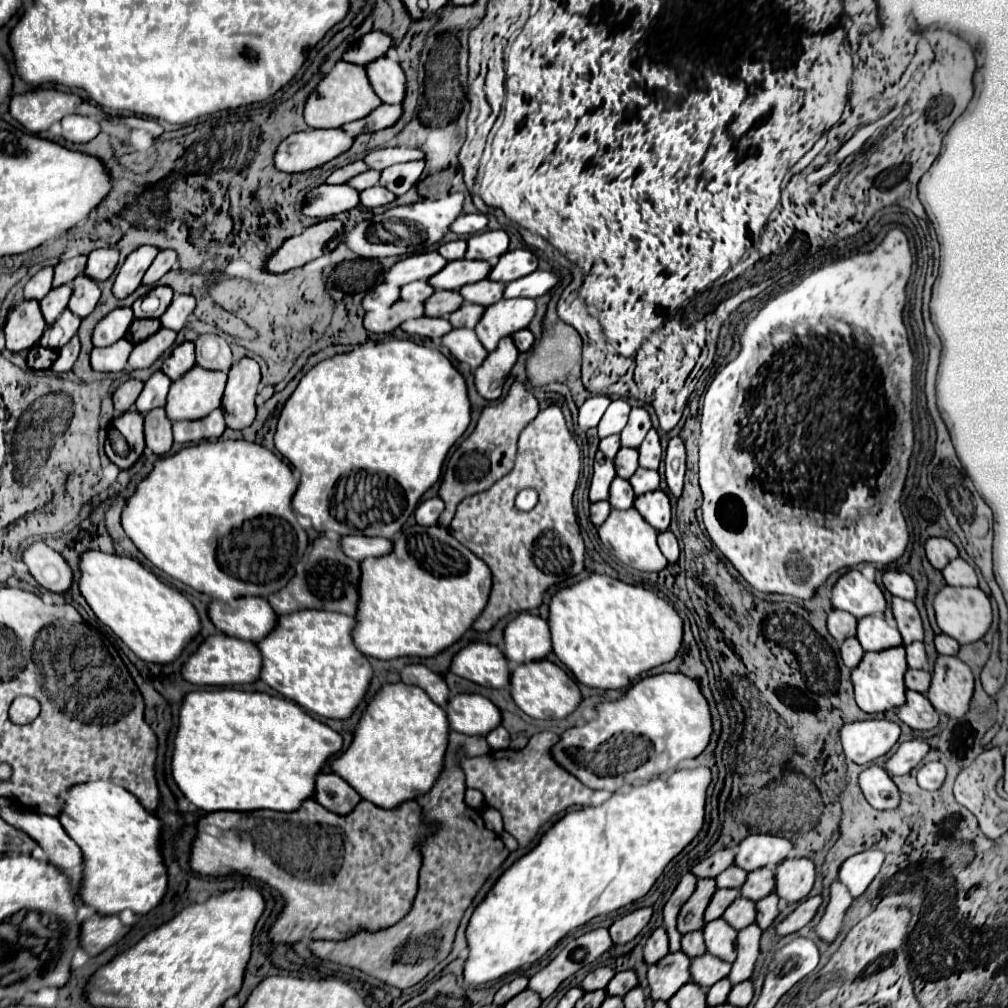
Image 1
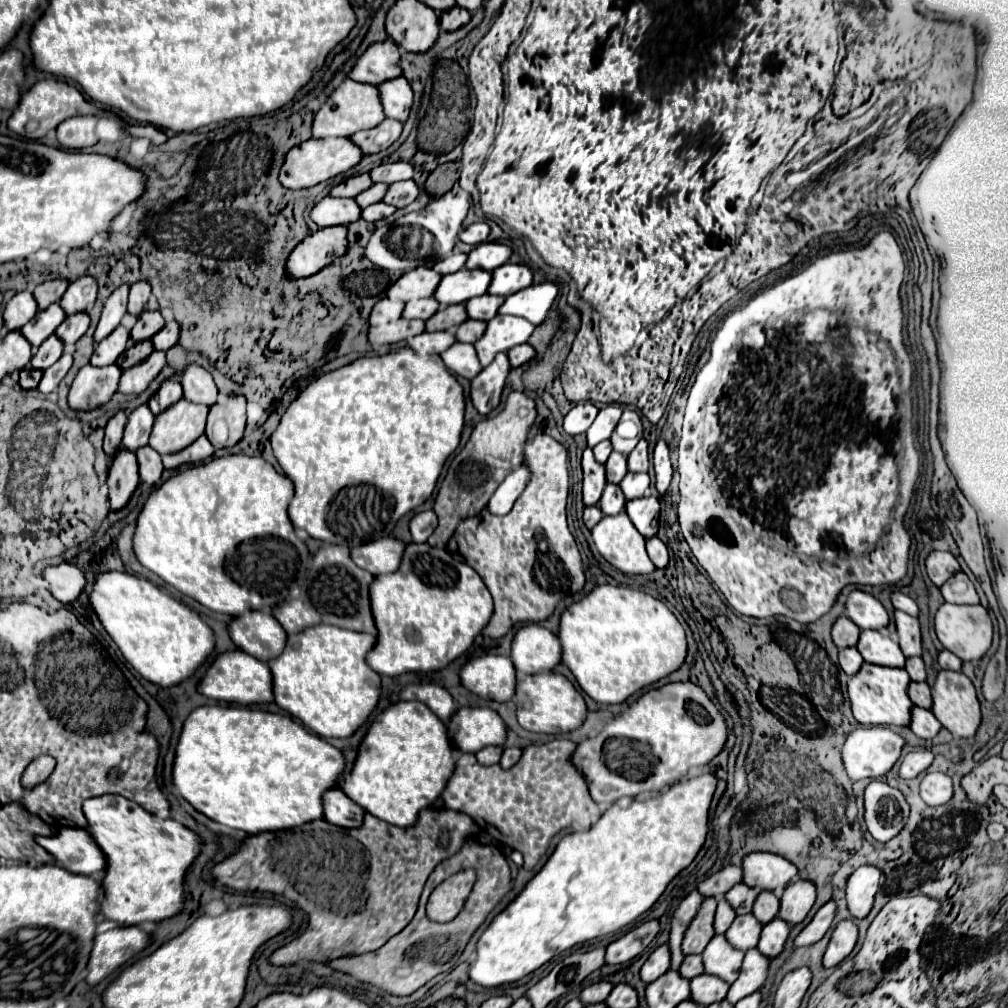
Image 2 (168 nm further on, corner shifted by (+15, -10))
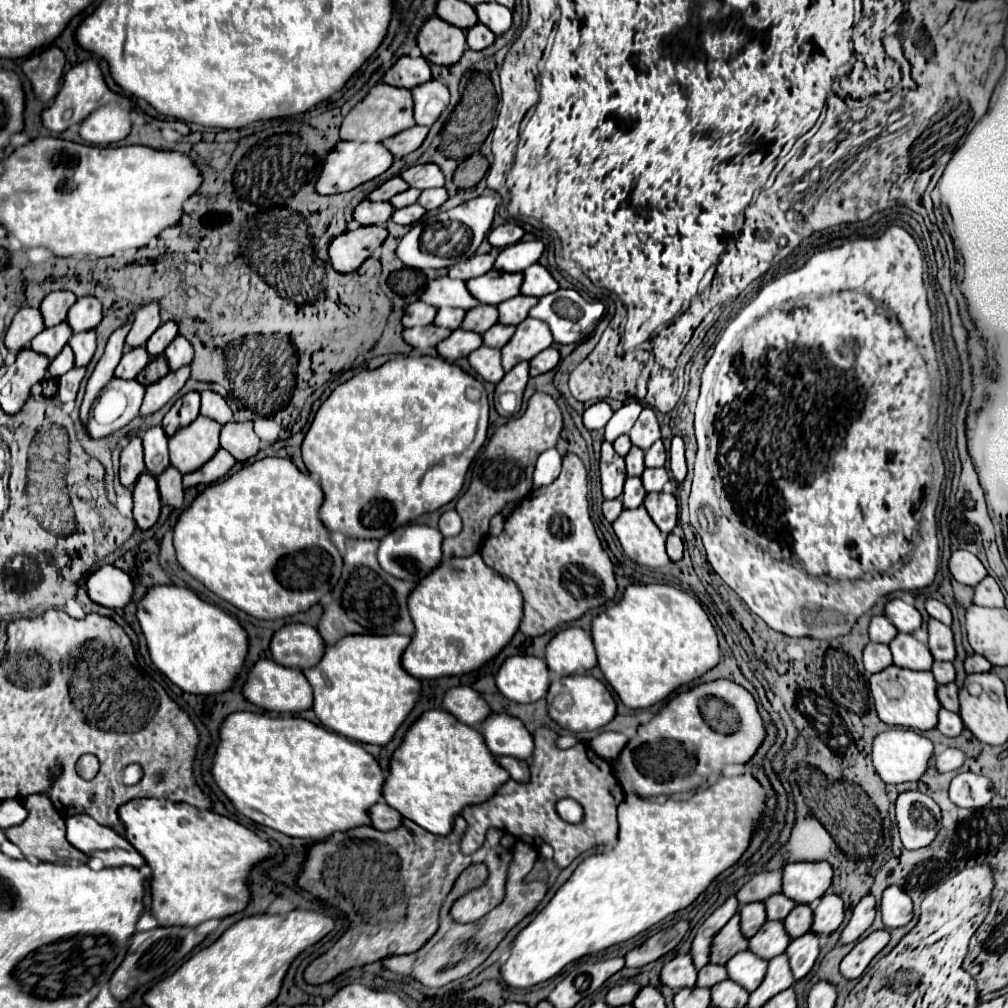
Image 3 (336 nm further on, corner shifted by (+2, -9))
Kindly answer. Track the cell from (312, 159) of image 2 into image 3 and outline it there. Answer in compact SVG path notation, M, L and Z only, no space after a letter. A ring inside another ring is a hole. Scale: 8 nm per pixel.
M341 141L333 153L327 155L325 167L321 169L321 179L317 181L317 191L321 195L335 195L351 191L379 175L383 175L393 163L393 155L381 143L361 143L361 141Z

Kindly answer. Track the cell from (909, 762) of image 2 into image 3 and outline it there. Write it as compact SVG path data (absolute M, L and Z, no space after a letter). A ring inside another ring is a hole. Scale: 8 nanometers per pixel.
M945 749L943 753L935 755L935 767L939 771L957 771L965 763L965 753L959 749Z

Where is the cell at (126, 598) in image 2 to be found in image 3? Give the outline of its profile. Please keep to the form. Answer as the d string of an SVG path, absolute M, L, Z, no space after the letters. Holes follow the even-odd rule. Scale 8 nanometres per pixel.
M157 585L137 605L137 619L145 633L151 661L177 687L193 695L215 695L233 687L249 653L247 631L235 617L201 601L191 589Z

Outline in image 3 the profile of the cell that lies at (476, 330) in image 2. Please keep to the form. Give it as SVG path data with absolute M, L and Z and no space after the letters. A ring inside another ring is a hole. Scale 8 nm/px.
M497 323L497 327L491 327L491 329L483 335L483 343L485 343L487 347L497 347L497 349L501 349L501 347L505 347L505 343L509 343L509 339L511 339L513 333L515 333L513 327Z

